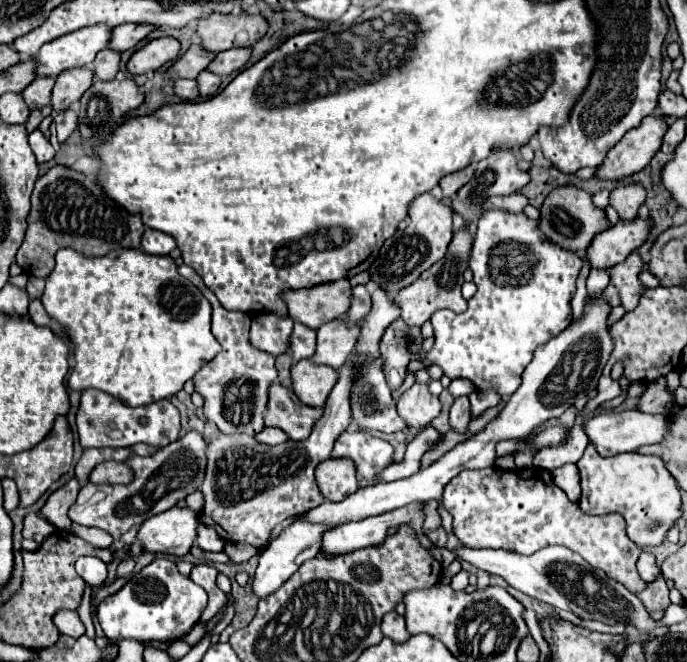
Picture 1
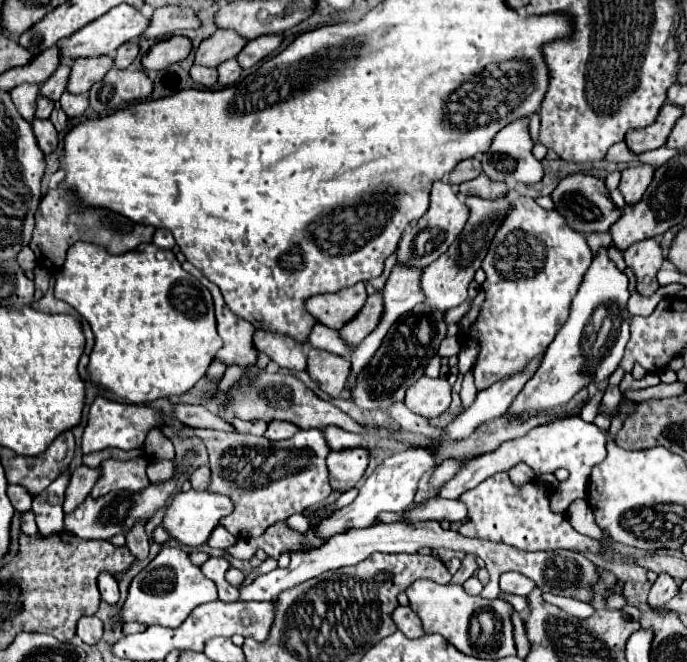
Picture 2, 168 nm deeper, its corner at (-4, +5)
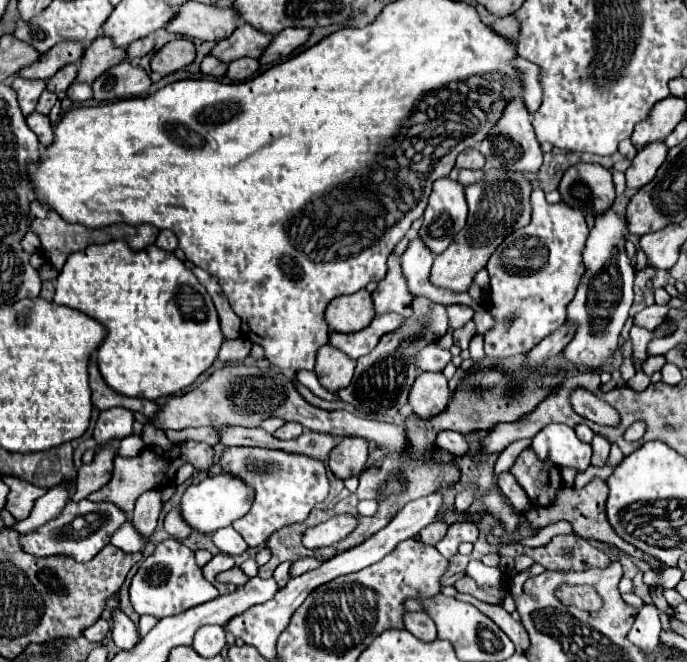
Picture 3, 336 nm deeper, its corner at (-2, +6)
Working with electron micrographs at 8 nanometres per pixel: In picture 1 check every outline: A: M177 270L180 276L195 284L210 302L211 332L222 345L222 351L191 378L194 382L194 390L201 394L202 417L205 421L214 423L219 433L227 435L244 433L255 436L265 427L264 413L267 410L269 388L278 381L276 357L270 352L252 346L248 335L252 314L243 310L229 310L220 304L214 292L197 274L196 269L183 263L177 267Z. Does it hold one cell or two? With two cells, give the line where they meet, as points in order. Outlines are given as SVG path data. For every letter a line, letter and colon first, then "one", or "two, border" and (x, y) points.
A: one

